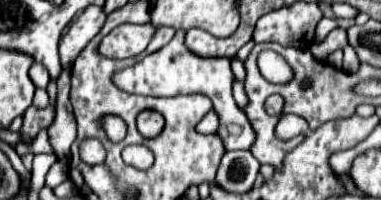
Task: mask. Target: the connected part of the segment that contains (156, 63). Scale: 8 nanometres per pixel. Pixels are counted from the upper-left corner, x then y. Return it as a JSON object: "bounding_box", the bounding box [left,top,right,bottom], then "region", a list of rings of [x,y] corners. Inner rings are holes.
{"bounding_box":[112,31,254,151],"region":[[[176,31],[172,41],[164,45],[160,51],[146,55],[134,67],[114,73],[112,75],[114,85],[126,93],[152,95],[152,97],[176,97],[176,95],[188,95],[190,91],[198,91],[212,99],[214,111],[220,115],[220,139],[224,149],[226,151],[250,149],[250,145],[254,143],[254,129],[250,127],[250,121],[244,115],[244,111],[234,103],[232,97],[234,75],[230,69],[230,59],[198,57],[196,53],[190,53],[190,49],[186,49],[184,37],[186,33]]]}

